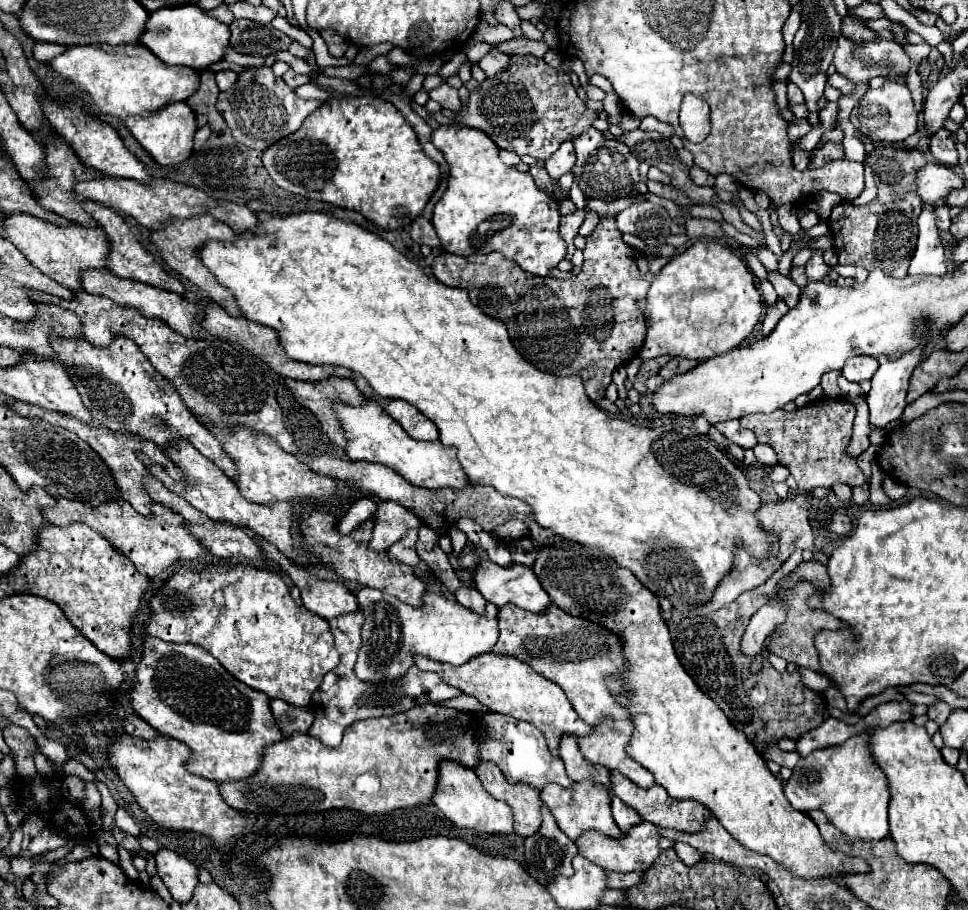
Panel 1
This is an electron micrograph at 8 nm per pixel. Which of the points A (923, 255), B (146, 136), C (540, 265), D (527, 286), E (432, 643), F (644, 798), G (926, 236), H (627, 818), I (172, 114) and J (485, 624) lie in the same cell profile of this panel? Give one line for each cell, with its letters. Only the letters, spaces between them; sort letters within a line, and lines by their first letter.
A G
B I
C
D
E J
F
H

